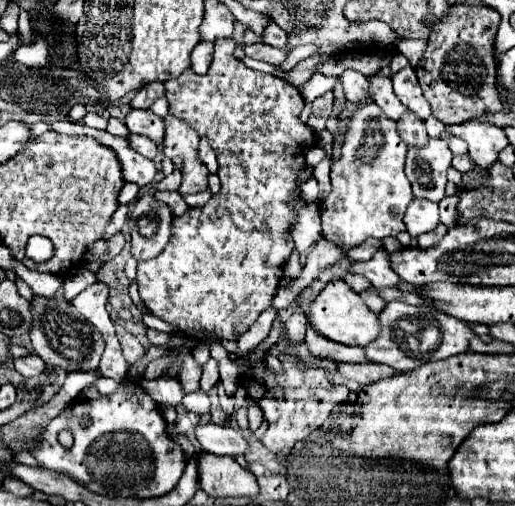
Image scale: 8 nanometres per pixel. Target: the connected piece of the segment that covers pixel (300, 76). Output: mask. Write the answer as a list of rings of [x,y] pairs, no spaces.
[[[316,54],[316,56],[310,56],[308,60],[300,62],[300,64],[288,74],[288,82],[294,84],[296,88],[302,88],[302,86],[310,80],[314,66],[320,64],[320,62],[324,62],[324,60],[328,60],[328,56],[318,56],[318,54]]]

